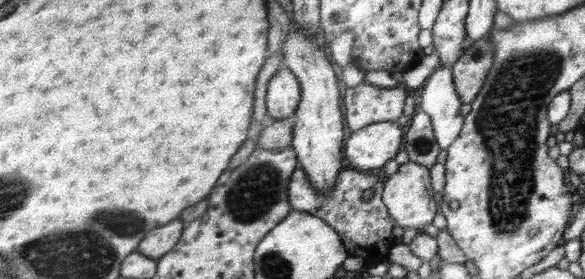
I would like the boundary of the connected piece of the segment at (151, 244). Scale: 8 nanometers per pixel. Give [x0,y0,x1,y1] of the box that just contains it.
[137,219,185,260]

